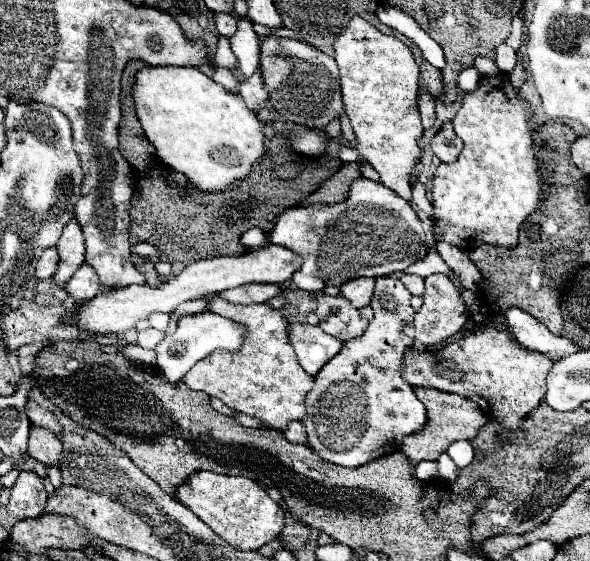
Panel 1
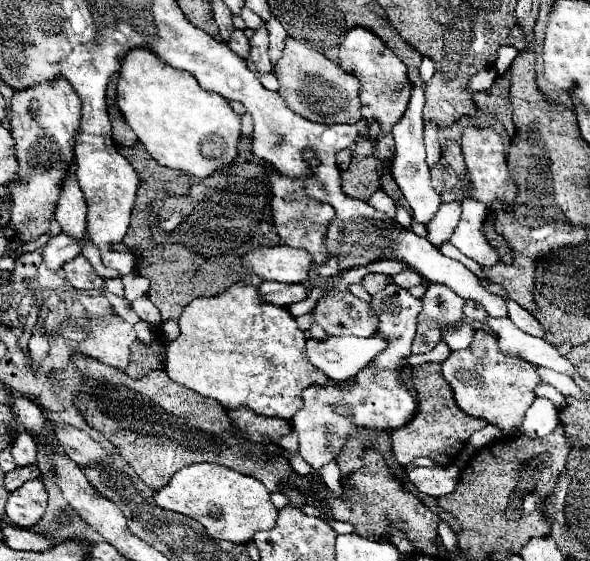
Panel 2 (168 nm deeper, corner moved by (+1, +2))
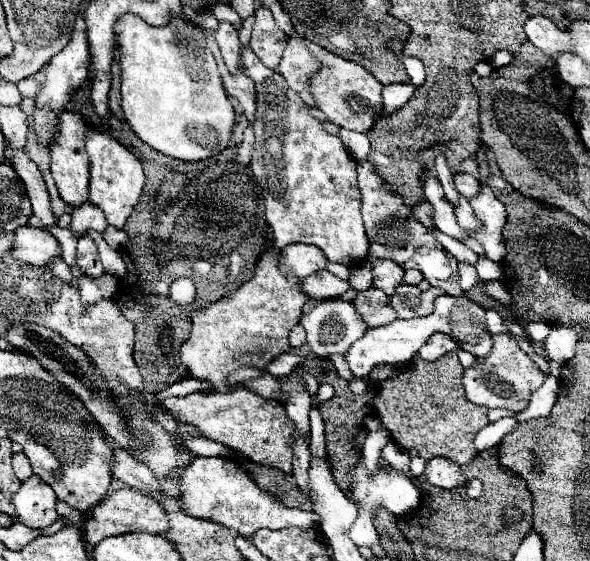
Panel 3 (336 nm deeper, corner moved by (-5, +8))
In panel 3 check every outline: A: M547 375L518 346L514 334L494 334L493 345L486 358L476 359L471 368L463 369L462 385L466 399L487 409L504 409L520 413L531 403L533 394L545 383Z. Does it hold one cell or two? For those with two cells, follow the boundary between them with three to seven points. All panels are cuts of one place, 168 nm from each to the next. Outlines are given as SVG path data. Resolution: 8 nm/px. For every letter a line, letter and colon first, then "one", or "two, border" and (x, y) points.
A: one

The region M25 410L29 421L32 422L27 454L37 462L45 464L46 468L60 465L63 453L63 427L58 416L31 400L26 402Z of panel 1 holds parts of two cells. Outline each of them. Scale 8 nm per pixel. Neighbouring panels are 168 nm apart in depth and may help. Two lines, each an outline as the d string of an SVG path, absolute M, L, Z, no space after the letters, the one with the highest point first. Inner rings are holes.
M31 400L26 402L25 410L32 425L47 428L47 431L54 432L55 436L62 439L63 427L60 420L58 420L56 413L53 413L46 408L42 408L40 404Z
M32 425L28 439L28 452L31 458L45 464L46 468L62 463L62 439L55 436L47 428Z

